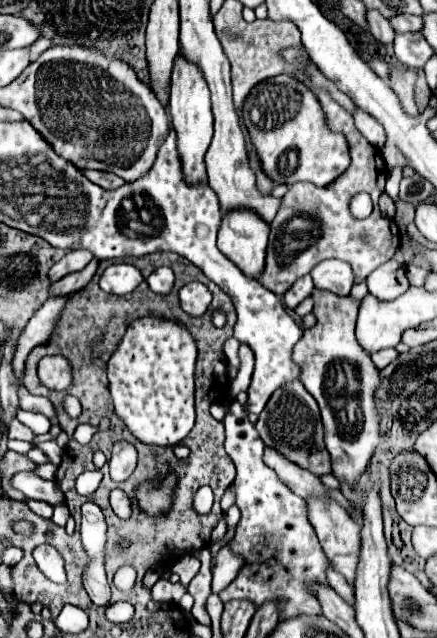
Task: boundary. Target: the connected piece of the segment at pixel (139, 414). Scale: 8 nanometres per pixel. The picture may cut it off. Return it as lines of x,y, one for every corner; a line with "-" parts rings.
162,318
134,320
108,362
114,410
144,444
176,446
194,426
196,344
178,322

